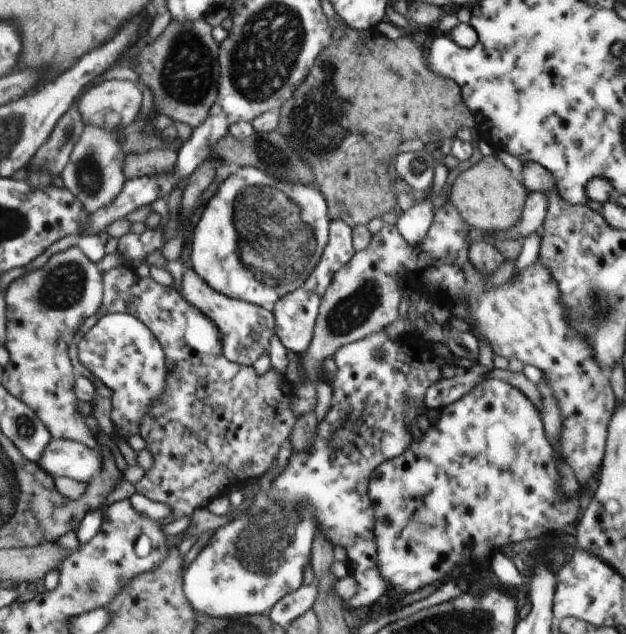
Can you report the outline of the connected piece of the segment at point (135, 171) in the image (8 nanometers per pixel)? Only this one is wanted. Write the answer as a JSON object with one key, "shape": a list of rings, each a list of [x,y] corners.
{"shape":[[[174,148],[152,149],[139,153],[127,153],[123,160],[125,180],[141,176],[159,175],[170,172],[176,162]]]}

